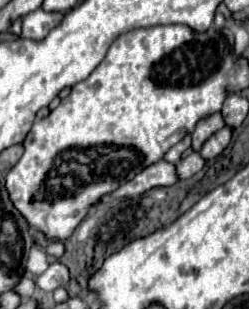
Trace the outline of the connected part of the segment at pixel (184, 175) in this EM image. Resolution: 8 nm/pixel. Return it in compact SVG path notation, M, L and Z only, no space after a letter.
M189 153L187 157L181 157L179 163L175 165L177 177L179 179L189 179L195 173L199 173L203 169L203 165L205 165L205 161L203 161L203 157L199 153Z

